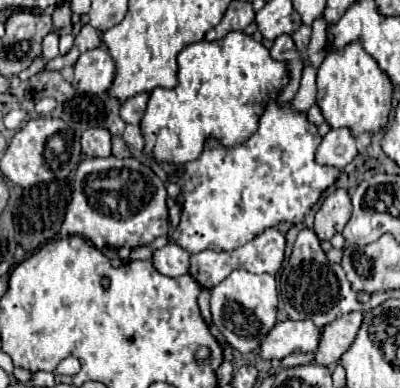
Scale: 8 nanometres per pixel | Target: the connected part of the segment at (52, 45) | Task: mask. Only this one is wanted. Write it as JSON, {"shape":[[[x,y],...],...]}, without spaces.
{"shape":[[[48,33],[48,37],[44,37],[44,41],[42,41],[42,47],[44,47],[44,57],[48,61],[58,57],[60,55],[60,51],[58,51],[58,35]]]}

